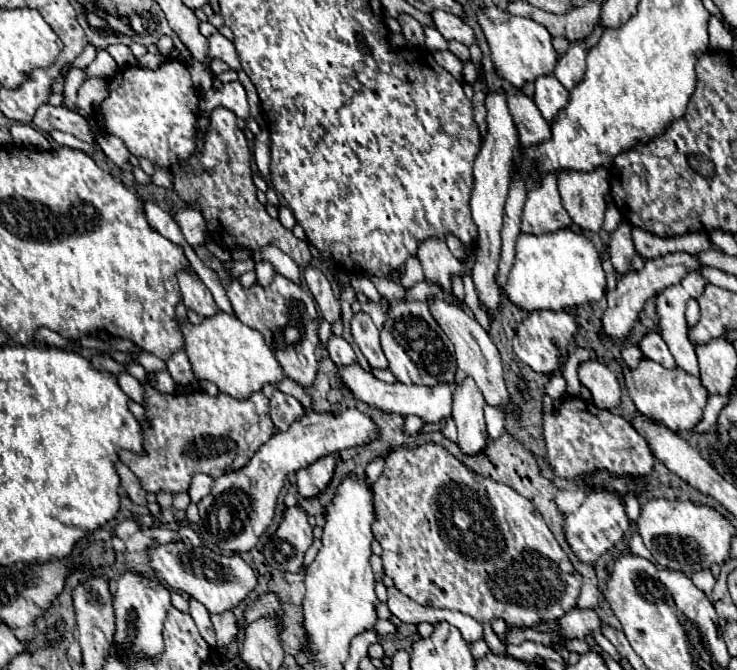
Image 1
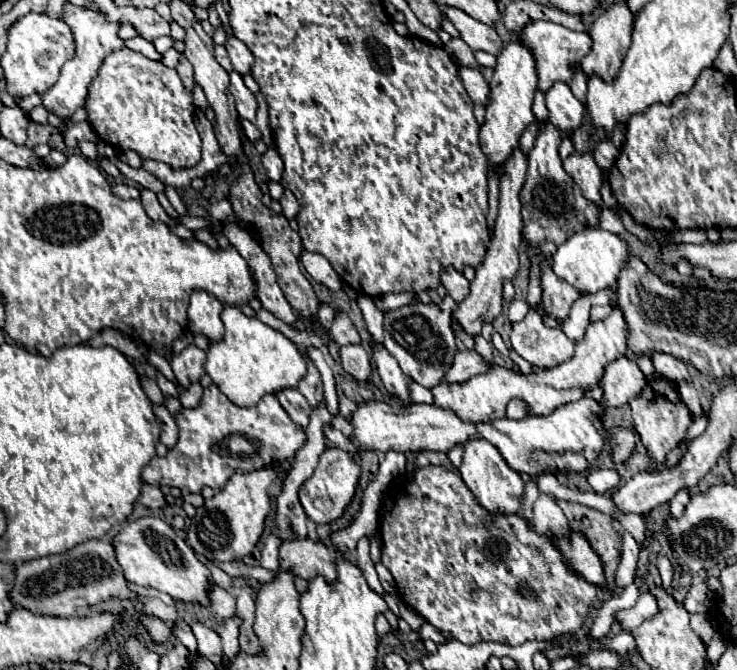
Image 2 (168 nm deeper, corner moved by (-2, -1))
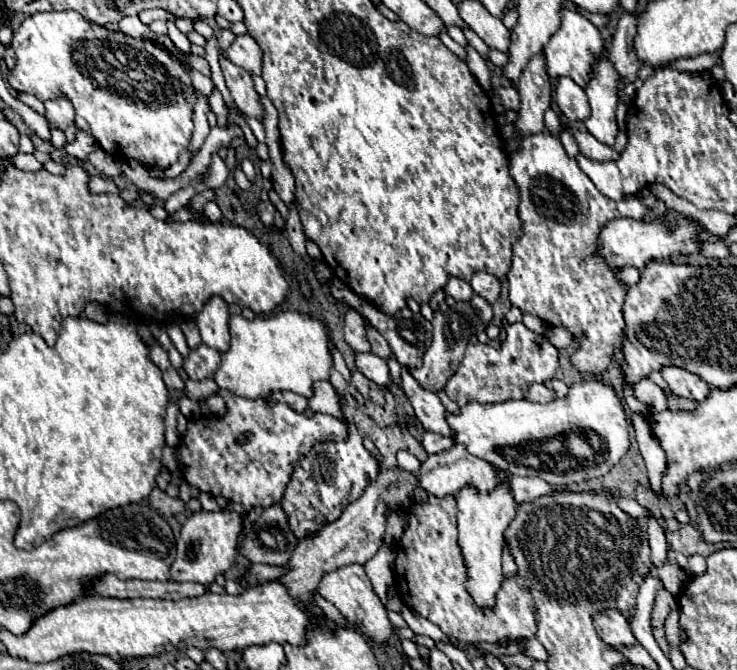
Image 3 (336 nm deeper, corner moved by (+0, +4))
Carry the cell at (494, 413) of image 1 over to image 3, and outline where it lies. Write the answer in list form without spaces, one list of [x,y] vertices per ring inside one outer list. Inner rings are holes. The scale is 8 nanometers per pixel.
[[[534,383],[530,389],[528,389],[528,399],[530,401],[538,401],[538,403],[548,403],[548,401],[554,401],[556,399],[556,393],[546,387],[546,385],[538,385]]]

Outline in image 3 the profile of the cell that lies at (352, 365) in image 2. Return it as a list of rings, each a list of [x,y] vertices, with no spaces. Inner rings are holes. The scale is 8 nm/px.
[[[356,353],[356,365],[358,365],[358,371],[364,373],[376,385],[386,387],[390,383],[388,363],[382,357],[378,357],[374,353]]]

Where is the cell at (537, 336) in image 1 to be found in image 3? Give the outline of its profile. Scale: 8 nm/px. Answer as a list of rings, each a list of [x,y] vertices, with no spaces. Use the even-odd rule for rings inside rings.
[[[514,323],[506,329],[506,339],[500,349],[484,343],[468,345],[460,369],[448,379],[444,393],[464,407],[470,401],[500,403],[510,399],[526,399],[532,383],[546,383],[558,371],[558,349],[542,335],[532,333],[524,323]]]

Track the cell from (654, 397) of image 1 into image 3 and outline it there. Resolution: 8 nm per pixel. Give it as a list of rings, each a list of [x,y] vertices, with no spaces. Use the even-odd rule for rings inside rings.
[[[632,415],[632,425],[634,425],[634,431],[636,431],[638,447],[642,451],[642,457],[646,461],[646,467],[648,467],[650,487],[654,491],[658,491],[660,489],[662,473],[666,471],[666,455],[664,455],[664,449],[652,437],[652,427],[650,427],[650,421],[648,419],[644,419],[640,415]]]

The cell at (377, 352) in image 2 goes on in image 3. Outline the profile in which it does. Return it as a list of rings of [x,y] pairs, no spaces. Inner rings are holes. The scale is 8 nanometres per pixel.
[[[402,369],[402,391],[406,393],[406,397],[410,399],[416,417],[420,419],[420,423],[424,425],[426,431],[444,435],[444,437],[452,437],[452,427],[446,421],[446,407],[442,405],[440,397],[422,389],[420,383],[408,373],[408,369]]]

